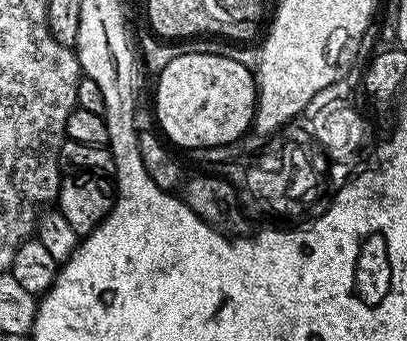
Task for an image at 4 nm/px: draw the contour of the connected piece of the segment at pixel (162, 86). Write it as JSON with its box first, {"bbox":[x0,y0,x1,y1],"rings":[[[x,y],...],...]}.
{"bbox":[156,53,257,148],"rings":[[[203,53],[175,57],[175,61],[160,71],[156,79],[159,131],[174,148],[229,147],[254,126],[257,105],[255,75],[250,68],[231,57]]]}

